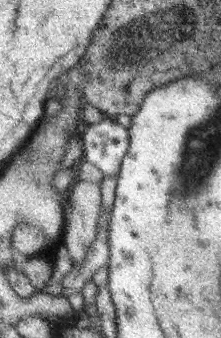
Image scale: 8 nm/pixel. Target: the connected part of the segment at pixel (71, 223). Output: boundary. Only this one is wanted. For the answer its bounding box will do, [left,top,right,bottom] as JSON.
[63,180,103,266]

